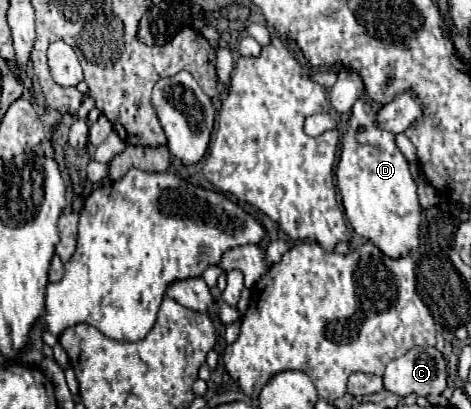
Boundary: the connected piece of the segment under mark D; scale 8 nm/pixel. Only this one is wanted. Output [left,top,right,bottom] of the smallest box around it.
[337,100,423,258]

